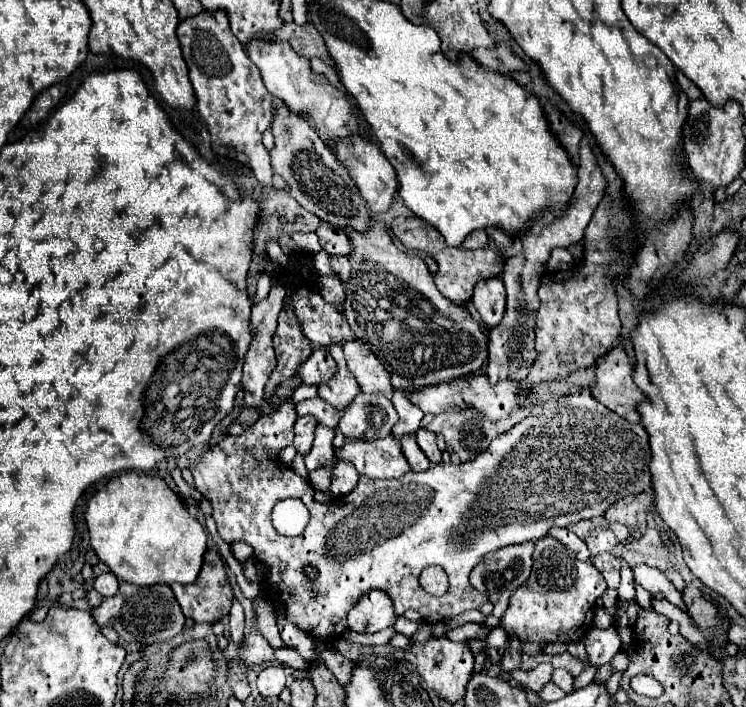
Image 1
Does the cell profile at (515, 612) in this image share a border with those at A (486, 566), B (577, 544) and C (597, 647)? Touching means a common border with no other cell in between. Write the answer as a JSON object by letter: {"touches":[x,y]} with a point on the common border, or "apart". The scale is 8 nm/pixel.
{"A":{"touches":[522,582]},"B":{"touches":[568,547]},"C":{"touches":[586,632]}}

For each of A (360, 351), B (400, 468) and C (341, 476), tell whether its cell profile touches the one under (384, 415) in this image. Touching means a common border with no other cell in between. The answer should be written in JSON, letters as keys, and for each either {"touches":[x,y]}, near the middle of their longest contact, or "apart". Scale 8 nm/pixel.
{"A":{"touches":[375,394]},"B":{"touches":[368,440]},"C":"apart"}

